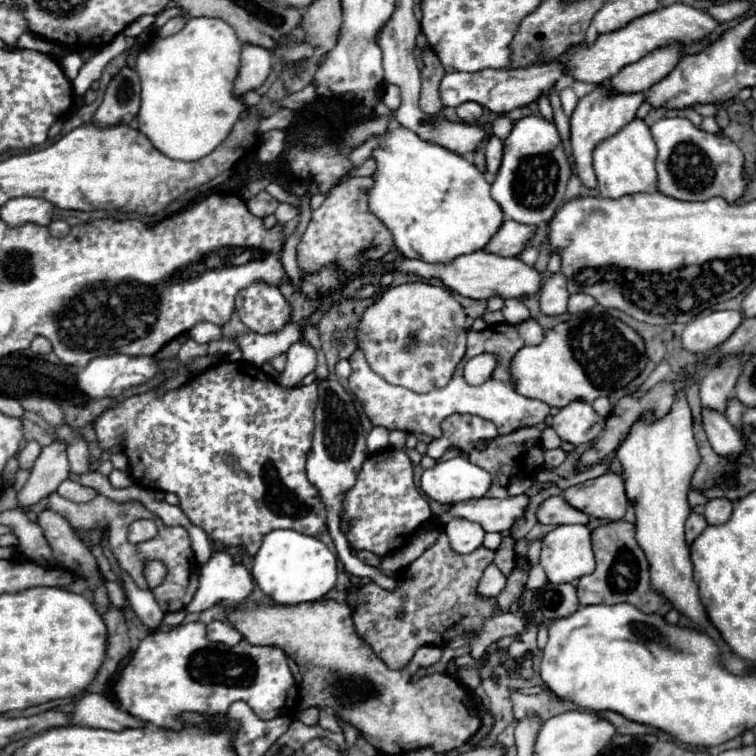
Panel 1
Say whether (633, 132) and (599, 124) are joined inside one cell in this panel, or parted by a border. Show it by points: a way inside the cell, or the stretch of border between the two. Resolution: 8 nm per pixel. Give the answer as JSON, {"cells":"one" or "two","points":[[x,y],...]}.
{"cells":"two","points":[[596,189],[598,180],[592,163],[593,150],[600,141],[613,136],[613,134],[619,132],[623,126],[629,124],[636,117]]}

